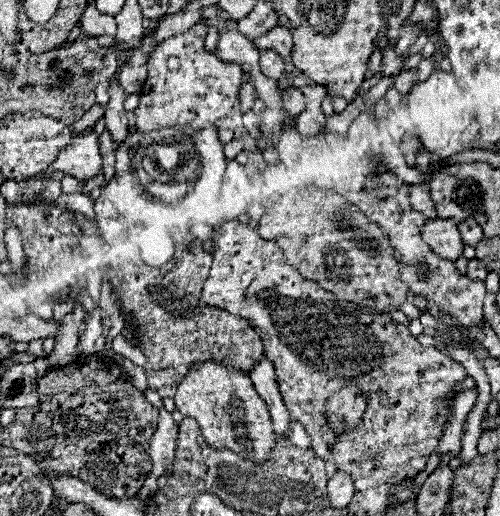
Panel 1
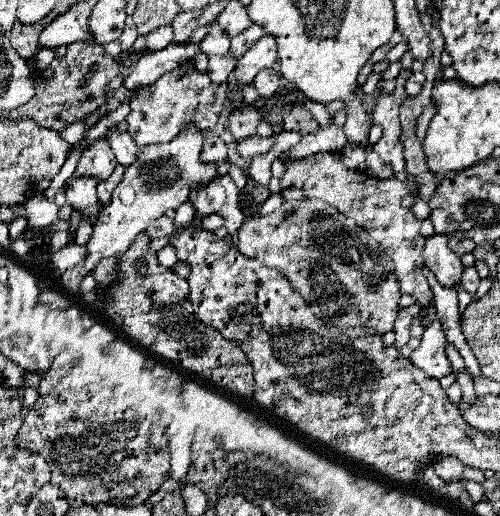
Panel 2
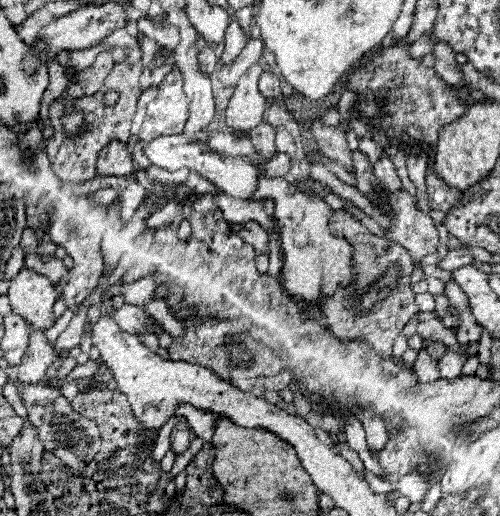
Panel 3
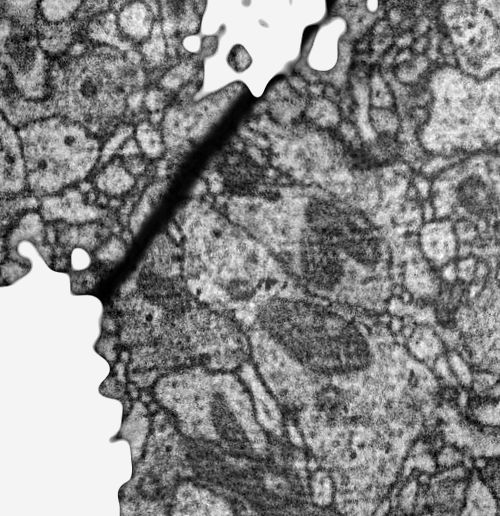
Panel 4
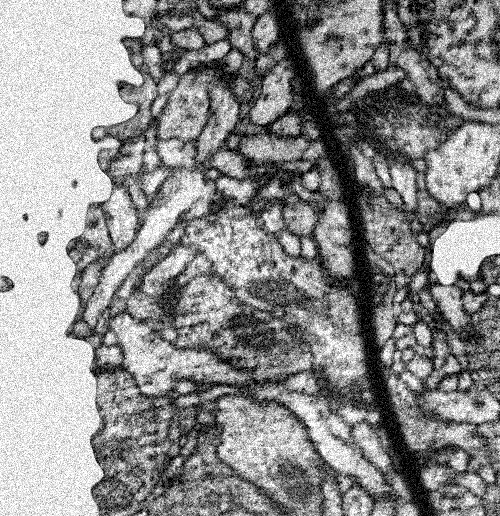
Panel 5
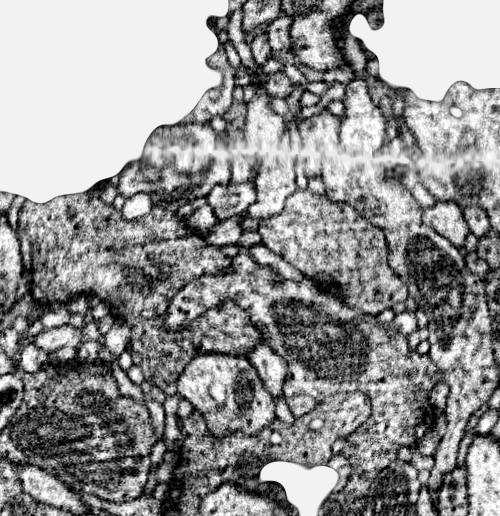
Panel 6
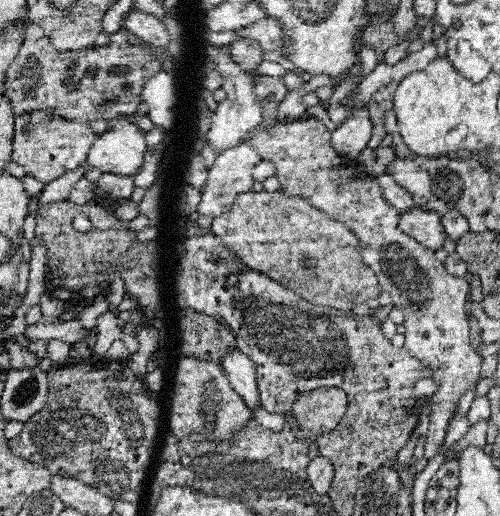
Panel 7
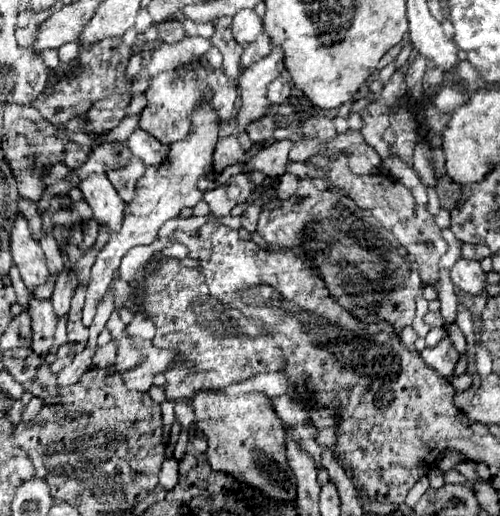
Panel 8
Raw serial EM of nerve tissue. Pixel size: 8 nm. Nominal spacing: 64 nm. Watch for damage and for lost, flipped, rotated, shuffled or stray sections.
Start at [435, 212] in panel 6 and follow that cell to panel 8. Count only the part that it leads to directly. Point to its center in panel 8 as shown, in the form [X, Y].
[468, 275]

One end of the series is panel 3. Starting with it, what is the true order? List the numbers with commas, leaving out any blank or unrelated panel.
3, 5, 8, 2, 4, 1, 7, 6

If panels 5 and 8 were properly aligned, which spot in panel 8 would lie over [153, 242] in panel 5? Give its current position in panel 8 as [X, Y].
[138, 244]

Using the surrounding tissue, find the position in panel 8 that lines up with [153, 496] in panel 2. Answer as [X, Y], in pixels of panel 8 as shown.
[140, 500]

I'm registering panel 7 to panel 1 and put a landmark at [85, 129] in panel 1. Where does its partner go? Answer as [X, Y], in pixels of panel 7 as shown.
[127, 133]

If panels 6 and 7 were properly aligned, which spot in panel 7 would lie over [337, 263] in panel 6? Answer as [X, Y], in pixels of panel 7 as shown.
[293, 259]

